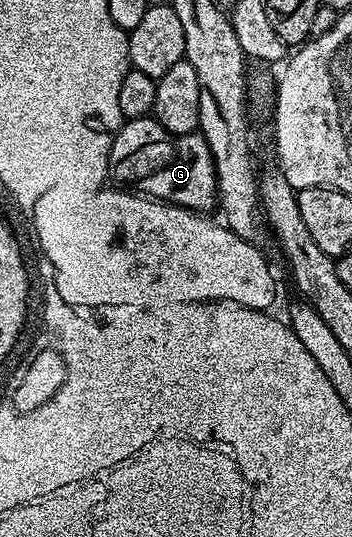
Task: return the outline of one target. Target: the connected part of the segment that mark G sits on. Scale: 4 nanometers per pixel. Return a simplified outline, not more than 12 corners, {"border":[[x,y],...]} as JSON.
{"border":[[127,120],[108,174],[150,199],[208,213],[216,170],[204,136]]}

